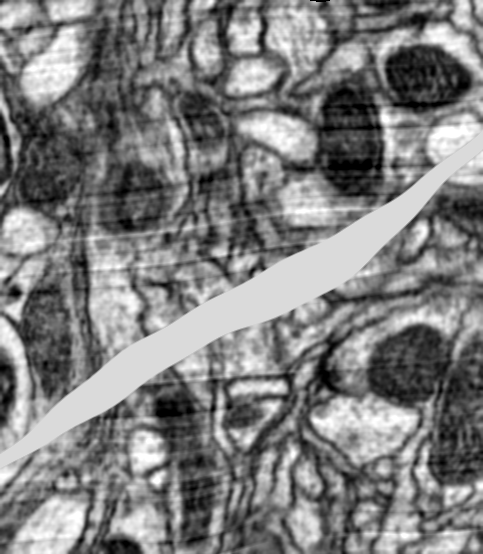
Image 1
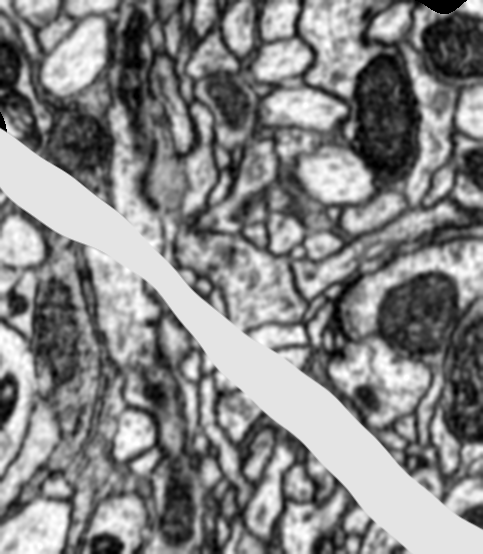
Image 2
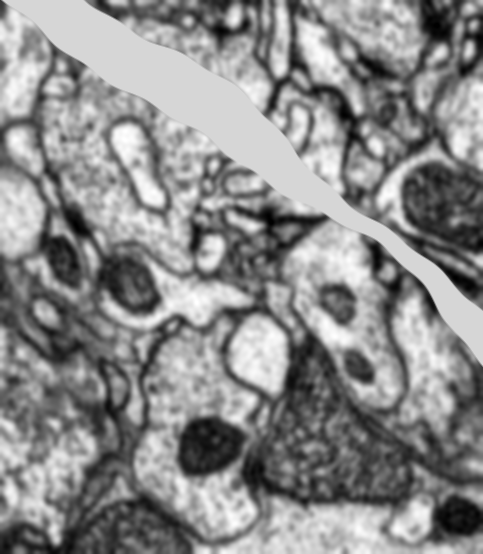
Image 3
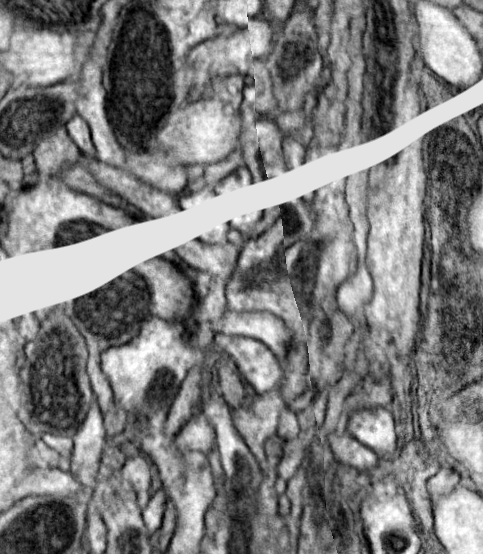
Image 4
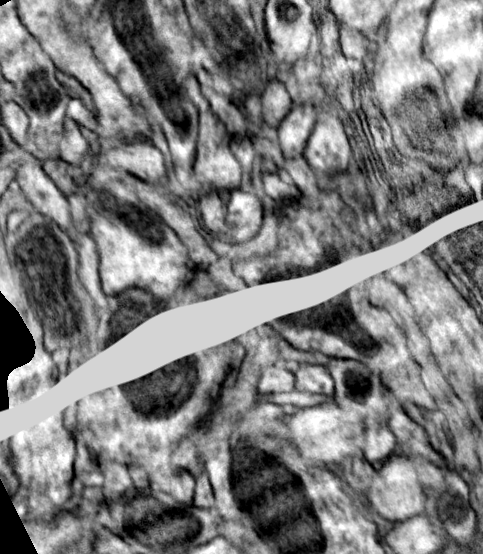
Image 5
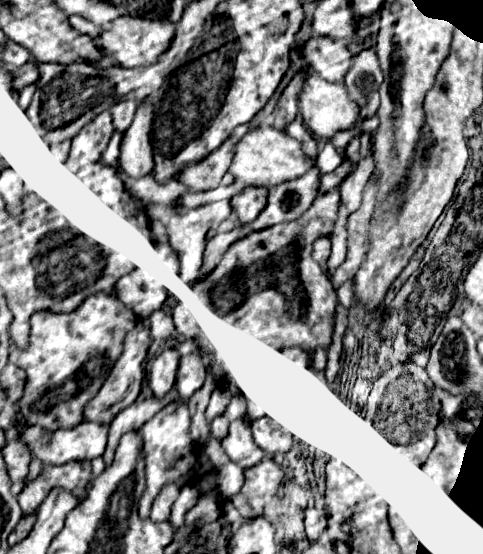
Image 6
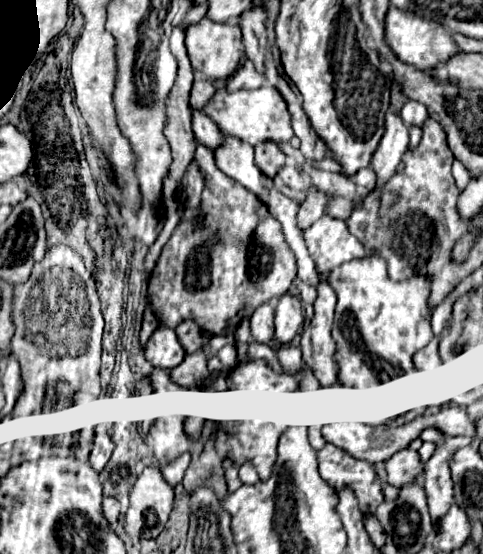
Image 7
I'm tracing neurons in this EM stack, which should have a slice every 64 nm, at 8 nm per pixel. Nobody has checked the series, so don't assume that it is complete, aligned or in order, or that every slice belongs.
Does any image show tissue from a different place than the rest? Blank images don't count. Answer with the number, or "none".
3

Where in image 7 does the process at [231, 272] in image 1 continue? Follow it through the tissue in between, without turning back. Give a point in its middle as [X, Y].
[270, 158]

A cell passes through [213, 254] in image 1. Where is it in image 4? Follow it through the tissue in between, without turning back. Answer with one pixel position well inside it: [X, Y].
[259, 228]

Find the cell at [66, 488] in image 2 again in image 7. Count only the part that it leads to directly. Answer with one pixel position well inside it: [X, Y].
[104, 444]

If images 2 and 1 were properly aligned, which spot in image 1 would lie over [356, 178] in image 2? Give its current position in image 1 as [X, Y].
[315, 202]

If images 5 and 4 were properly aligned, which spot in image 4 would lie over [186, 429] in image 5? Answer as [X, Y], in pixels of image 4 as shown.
[95, 201]

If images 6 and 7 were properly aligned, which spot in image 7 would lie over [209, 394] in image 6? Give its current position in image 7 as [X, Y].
[239, 335]

